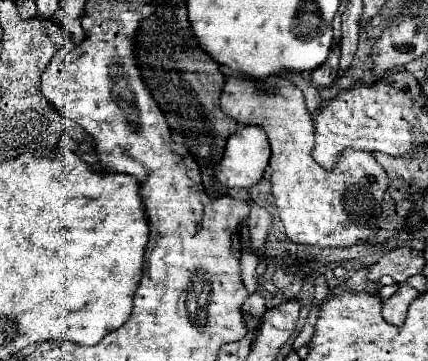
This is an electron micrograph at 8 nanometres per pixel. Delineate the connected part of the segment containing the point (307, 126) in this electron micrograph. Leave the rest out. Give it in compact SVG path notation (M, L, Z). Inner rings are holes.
M273 75L261 83L247 77L229 77L221 93L221 109L225 115L233 117L239 125L257 125L267 133L271 143L271 183L275 205L279 207L279 217L285 225L285 233L293 243L309 247L349 247L367 239L377 229L377 217L381 213L381 201L387 191L387 173L377 163L377 159L367 151L345 149L341 161L333 169L321 169L311 157L313 149L313 119L305 107L305 97L301 89L285 77Z

